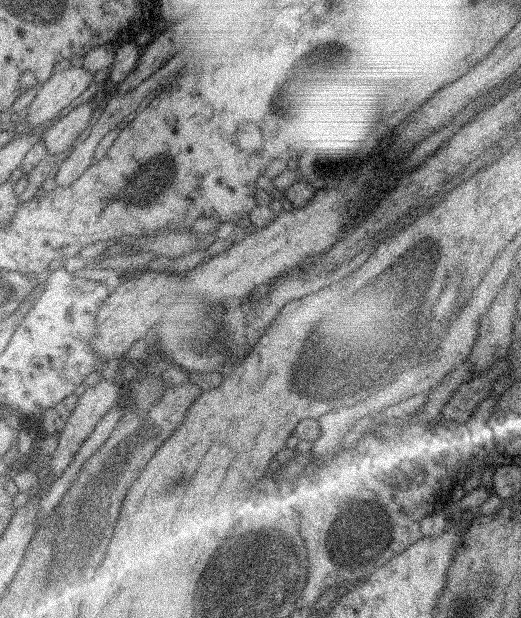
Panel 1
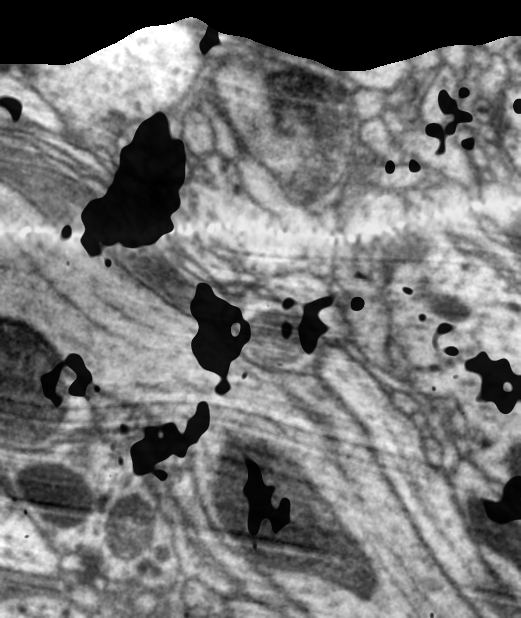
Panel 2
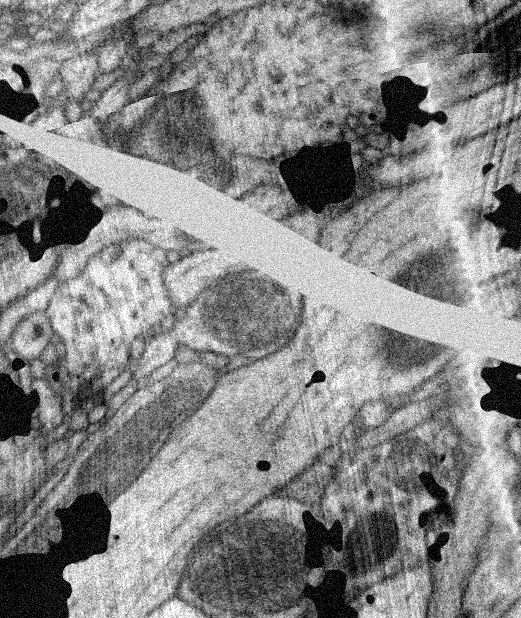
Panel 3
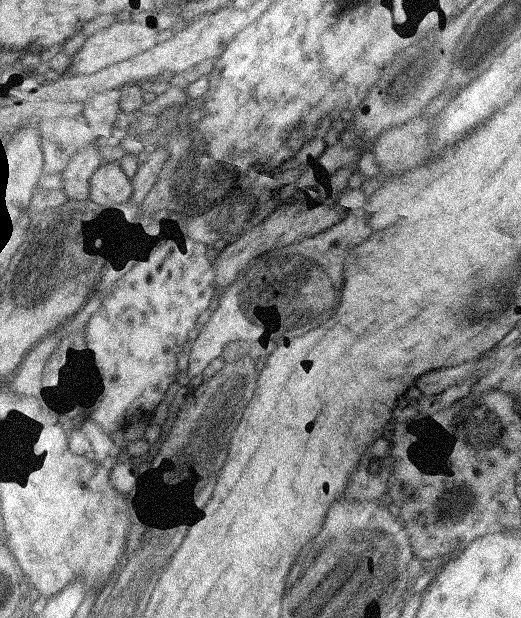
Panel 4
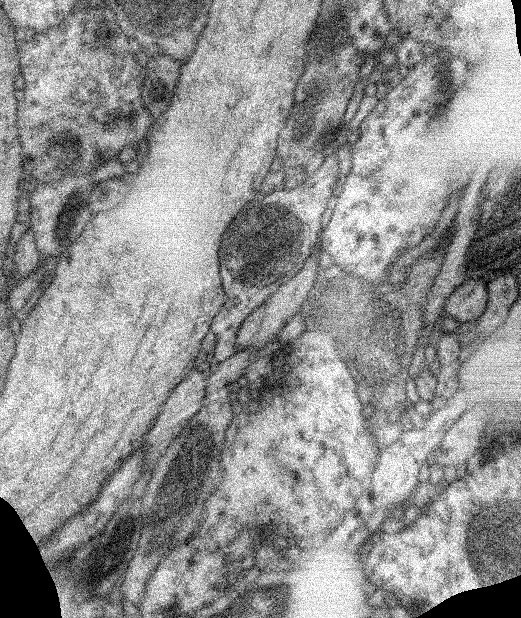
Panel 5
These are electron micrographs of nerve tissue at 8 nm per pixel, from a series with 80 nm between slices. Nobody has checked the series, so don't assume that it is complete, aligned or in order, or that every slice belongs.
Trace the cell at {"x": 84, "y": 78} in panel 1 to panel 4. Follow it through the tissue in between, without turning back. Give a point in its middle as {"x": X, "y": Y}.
{"x": 125, "y": 39}

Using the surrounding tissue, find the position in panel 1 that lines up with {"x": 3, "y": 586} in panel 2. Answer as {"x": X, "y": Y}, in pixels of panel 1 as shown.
{"x": 456, "y": 604}

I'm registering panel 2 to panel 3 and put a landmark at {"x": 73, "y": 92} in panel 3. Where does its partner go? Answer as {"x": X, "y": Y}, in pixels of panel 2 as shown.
{"x": 421, "y": 192}

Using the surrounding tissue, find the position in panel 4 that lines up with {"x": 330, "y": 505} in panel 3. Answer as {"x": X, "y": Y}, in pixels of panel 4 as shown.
{"x": 397, "y": 482}

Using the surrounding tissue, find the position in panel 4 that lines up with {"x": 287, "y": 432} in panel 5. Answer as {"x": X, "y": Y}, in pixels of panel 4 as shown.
{"x": 300, "y": 83}

